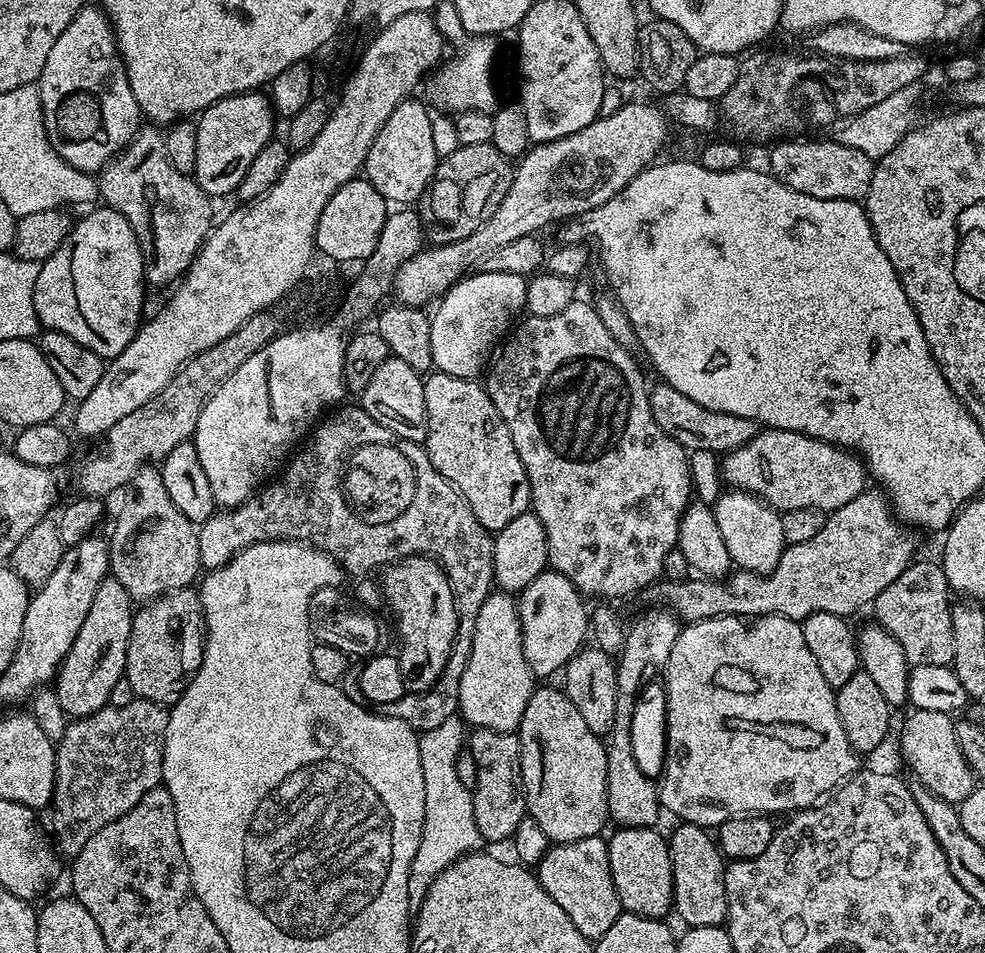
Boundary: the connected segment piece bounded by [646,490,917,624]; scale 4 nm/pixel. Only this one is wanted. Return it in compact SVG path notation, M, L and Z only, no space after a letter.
M865 490L858 494L858 498L854 498L854 502L846 502L846 506L831 513L814 538L787 545L778 566L770 572L757 575L755 572L736 570L723 580L685 578L677 582L665 579L647 589L646 596L656 600L652 602L659 602L675 612L684 624L702 622L715 616L785 616L803 622L810 614L819 612L852 618L855 612L862 611L867 604L868 607L875 605L878 594L882 594L882 590L886 590L886 586L890 586L890 582L894 582L894 578L898 578L898 574L902 574L902 570L913 563L917 555L915 534L917 535L911 527L896 519L891 503L883 491Z

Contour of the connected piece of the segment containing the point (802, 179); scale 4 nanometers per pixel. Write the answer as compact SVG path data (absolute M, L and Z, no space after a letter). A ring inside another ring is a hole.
M784 138L773 143L767 164L772 175L786 186L802 194L810 194L810 198L863 201L870 190L870 178L874 178L876 169L872 159L862 154L862 150L854 150L854 146L842 146L831 138L808 139L812 138Z

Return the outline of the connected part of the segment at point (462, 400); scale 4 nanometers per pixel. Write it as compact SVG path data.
M433 371L424 380L424 397L430 462L464 495L474 518L495 534L514 522L518 514L529 511L532 495L522 458L514 450L514 438L510 438L510 430L488 396L487 387L475 379L463 380Z

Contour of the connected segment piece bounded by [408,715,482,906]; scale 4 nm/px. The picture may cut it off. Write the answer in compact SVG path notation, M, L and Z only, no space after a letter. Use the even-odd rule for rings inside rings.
M459 715L446 718L442 726L435 730L419 733L420 757L422 758L422 782L426 786L426 814L422 826L422 842L418 842L418 854L410 862L408 897L414 906L426 898L426 890L456 860L470 852L477 851L482 841L478 822L474 822L474 802L472 790L462 786L458 778L457 763L461 752L466 748L466 724Z

